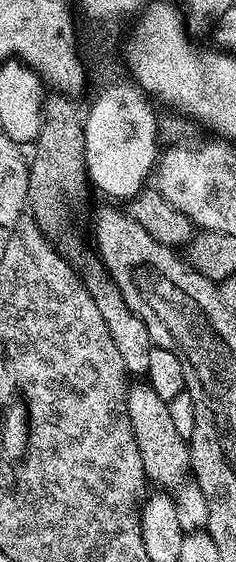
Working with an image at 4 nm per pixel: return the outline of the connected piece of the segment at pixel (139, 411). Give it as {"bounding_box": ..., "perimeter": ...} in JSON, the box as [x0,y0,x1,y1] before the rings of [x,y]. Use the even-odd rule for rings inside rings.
{"bounding_box":[128,382,190,489],"perimeter":[[[136,382],[136,385],[133,383],[128,389],[128,413],[138,450],[142,454],[145,476],[157,489],[179,489],[190,476],[190,444],[174,427],[168,401],[158,398],[158,394],[154,394],[154,390],[147,383]]]}

